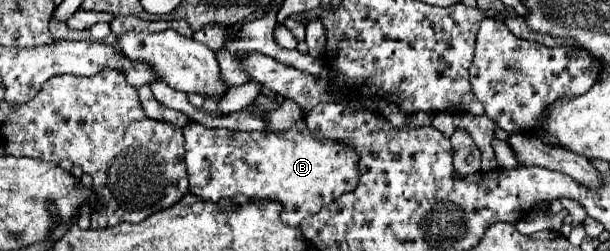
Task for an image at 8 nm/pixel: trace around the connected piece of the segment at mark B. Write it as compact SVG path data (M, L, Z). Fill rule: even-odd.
M305 119L297 121L285 133L243 133L189 123L183 135L189 191L193 195L205 201L237 193L255 199L275 199L281 201L281 219L289 225L299 225L307 215L321 211L329 201L349 193L359 181L357 151L341 141L311 135Z

